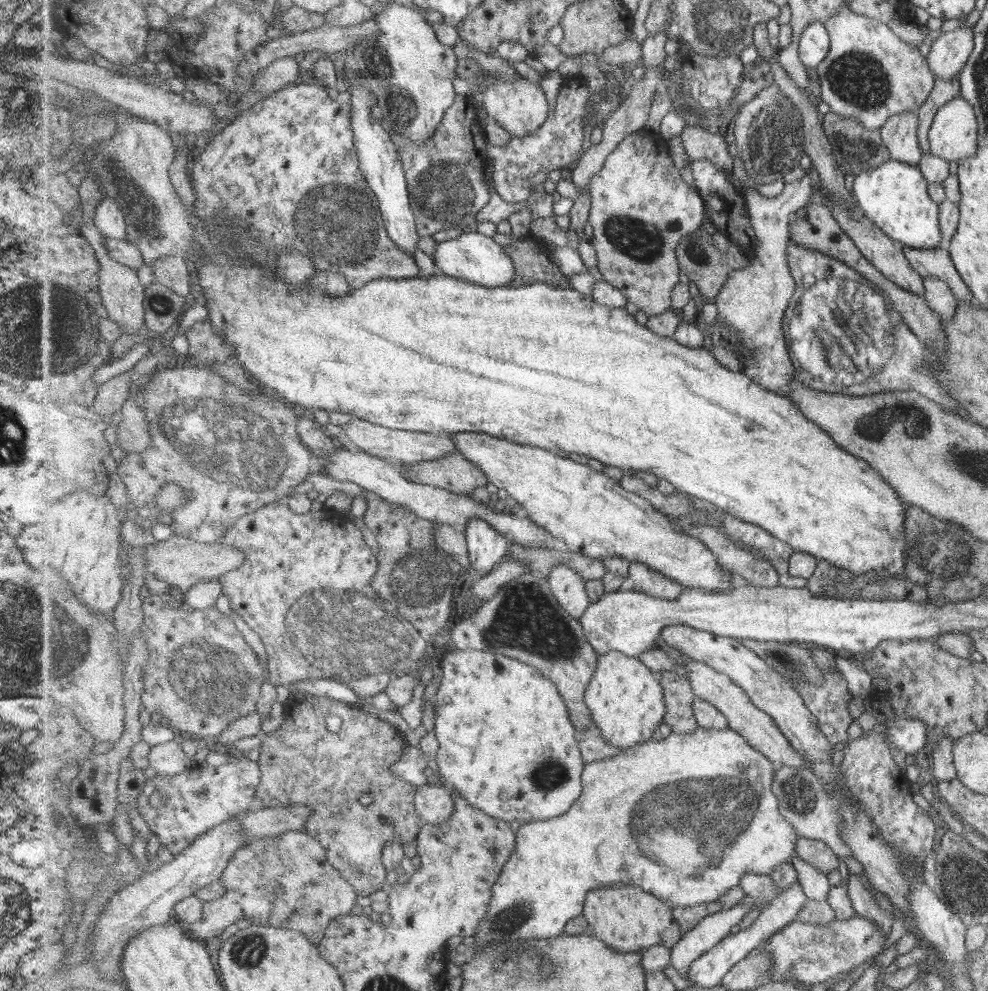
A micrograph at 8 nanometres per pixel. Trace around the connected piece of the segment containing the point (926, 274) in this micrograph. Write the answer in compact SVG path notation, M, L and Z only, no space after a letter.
M902 245L903 254L921 278L940 278L951 289L956 302L972 302L970 289L960 280L951 262L948 251L940 246L933 250L921 250Z

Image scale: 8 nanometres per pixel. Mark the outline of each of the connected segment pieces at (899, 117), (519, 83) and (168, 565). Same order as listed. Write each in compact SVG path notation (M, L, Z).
M903 111L889 117L881 132L891 160L910 166L919 165L922 152L918 142L916 111Z
M521 76L512 81L497 79L496 83L485 86L483 96L482 102L489 117L511 132L513 137L532 136L545 124L551 110L545 90L539 84Z
M174 535L145 547L145 560L147 560L147 571L150 576L172 586L181 587L185 593L197 583L217 580L222 574L241 567L245 563L245 552L220 541L212 544L199 543L187 537Z

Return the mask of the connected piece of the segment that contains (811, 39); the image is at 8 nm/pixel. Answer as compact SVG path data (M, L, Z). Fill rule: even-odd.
M815 21L801 35L800 59L809 67L819 66L829 54L832 42L826 23Z

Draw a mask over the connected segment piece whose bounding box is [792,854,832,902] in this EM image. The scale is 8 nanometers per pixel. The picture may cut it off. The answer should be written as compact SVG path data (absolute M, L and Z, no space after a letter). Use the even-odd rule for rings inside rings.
M796 854L792 857L792 862L798 872L798 880L803 885L803 890L808 895L808 899L815 901L827 901L829 892L831 892L831 884L827 874L817 869L817 866L803 861Z

